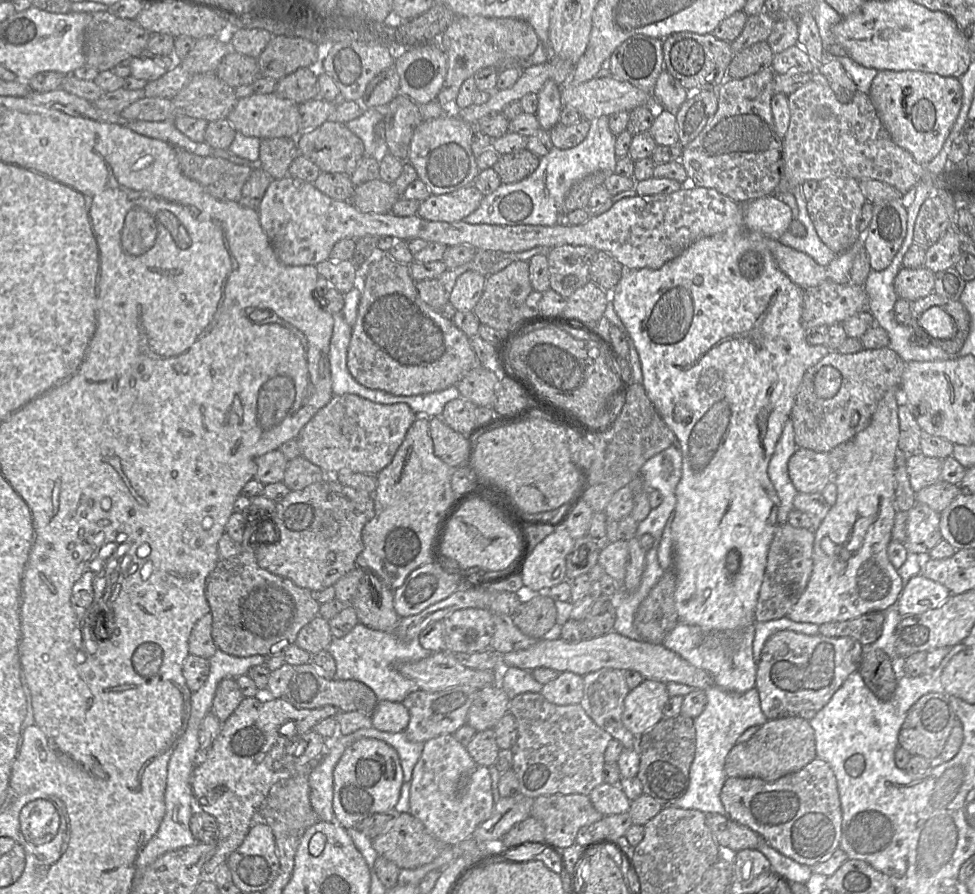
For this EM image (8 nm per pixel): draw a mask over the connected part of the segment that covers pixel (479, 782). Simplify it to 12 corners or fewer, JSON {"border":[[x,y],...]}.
{"border":[[453,734],[427,740],[410,813],[447,846],[494,807],[489,769]]}

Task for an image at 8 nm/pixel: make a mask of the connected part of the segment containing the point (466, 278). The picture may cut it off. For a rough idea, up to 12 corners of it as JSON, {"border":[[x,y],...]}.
{"border":[[474,271],[457,278],[449,302],[473,310],[485,279]]}

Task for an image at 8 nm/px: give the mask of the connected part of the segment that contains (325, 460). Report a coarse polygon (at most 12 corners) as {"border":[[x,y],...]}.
{"border":[[333,395],[297,436],[327,476],[377,474],[417,417]]}

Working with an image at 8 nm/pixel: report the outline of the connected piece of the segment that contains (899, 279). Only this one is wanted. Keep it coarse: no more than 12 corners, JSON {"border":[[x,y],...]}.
{"border":[[901,268],[894,280],[900,299],[934,292],[935,273]]}

